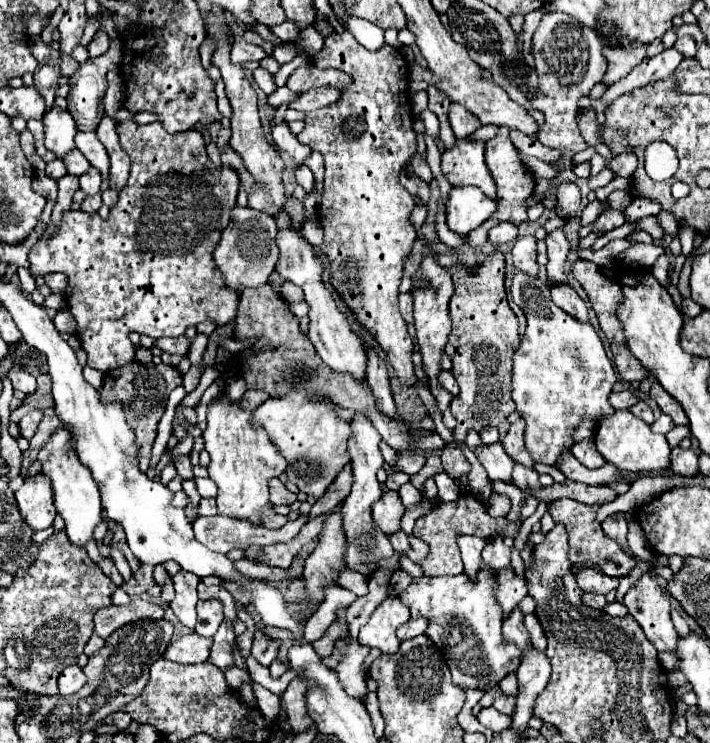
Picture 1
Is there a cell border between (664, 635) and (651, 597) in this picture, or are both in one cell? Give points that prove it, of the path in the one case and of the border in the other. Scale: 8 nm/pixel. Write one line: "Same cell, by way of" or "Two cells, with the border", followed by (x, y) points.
Same cell, by way of (654, 616)

